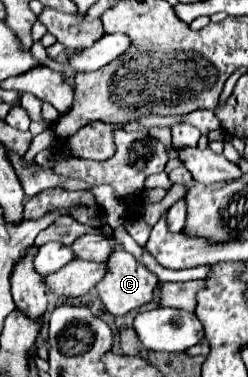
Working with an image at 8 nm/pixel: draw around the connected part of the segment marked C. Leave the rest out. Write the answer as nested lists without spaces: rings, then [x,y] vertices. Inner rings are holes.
[[[119,248],[117,252],[113,252],[113,256],[107,260],[107,264],[109,264],[109,274],[105,274],[105,280],[101,280],[101,284],[97,284],[99,298],[103,300],[107,312],[111,312],[113,316],[127,314],[153,300],[153,292],[159,284],[159,278],[153,272],[149,272],[141,262],[137,262],[129,252]]]

